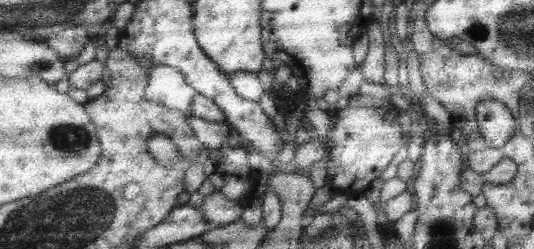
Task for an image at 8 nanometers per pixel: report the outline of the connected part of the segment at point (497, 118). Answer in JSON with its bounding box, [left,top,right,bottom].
[475,99,517,148]

